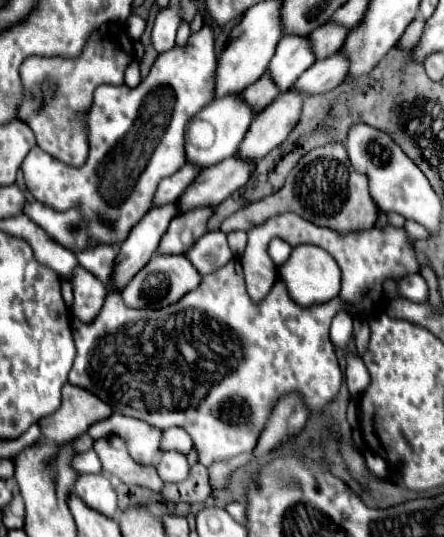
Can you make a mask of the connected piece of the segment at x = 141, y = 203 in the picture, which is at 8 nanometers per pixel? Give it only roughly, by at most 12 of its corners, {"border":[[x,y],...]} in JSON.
{"border":[[213,29],[139,87],[101,85],[89,159],[33,147],[21,171],[91,241],[121,245],[215,99]]}

